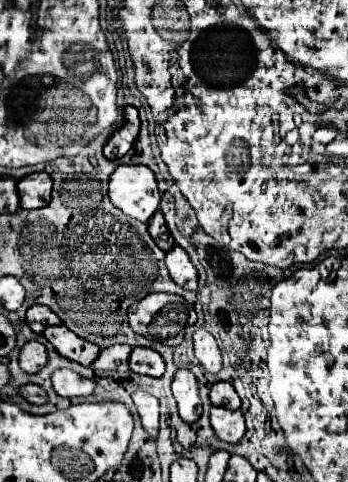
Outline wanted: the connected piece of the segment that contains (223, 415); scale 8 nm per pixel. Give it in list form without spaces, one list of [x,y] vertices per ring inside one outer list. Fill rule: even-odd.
[[[212,406],[210,422],[212,422],[216,436],[224,442],[236,444],[242,440],[244,432],[246,432],[242,410],[228,410],[228,408],[220,408],[220,406]]]

